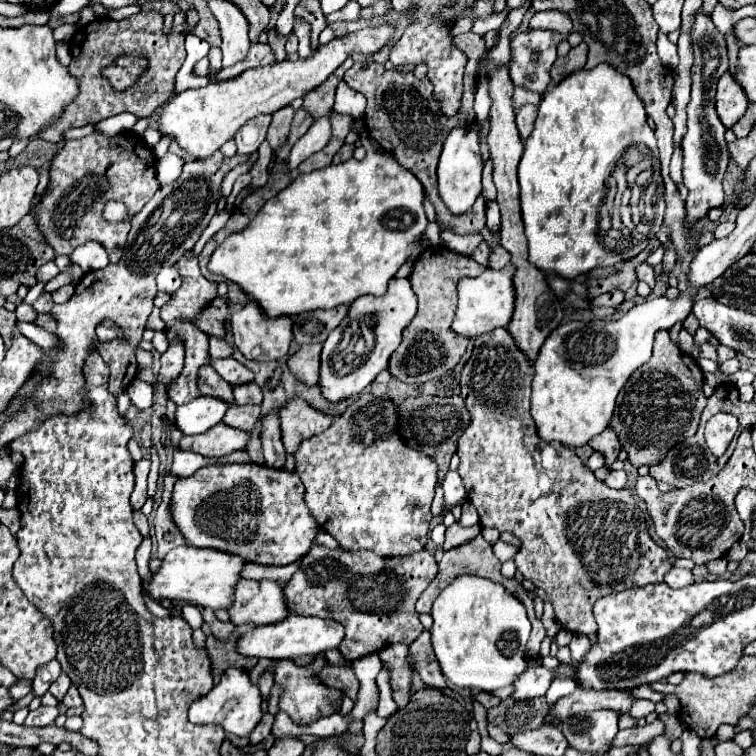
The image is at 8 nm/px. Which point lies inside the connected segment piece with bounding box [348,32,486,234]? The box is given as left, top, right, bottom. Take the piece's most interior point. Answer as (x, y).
(402, 114)

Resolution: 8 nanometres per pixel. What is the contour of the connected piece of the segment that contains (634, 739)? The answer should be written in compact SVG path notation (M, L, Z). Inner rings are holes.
M654 720L652 724L646 726L634 726L628 730L620 730L612 742L612 748L616 746L642 746L646 742L650 742L652 738L660 736L664 730L664 724L660 720Z

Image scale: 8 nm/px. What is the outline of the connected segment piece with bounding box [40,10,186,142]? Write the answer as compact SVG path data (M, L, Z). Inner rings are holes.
M142 10L134 16L128 16L128 24L124 24L124 20L98 18L92 24L86 24L84 28L80 28L68 44L72 52L72 62L68 70L80 78L80 94L72 102L72 106L64 110L60 120L52 124L48 130L44 130L40 138L48 142L60 142L62 134L70 128L78 128L90 122L100 122L104 118L110 118L122 112L132 112L134 116L144 118L144 116L150 116L160 104L164 104L172 96L174 78L186 58L186 50L184 50L184 34L172 32L170 36L164 36L162 24L164 24L162 16ZM132 52L140 54L142 58L148 58L148 68L128 90L116 92L112 90L112 84L108 82L108 78L102 76L102 70L108 68L116 60L116 56L126 56Z

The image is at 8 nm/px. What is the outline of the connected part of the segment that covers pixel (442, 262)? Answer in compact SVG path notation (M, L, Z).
M430 246L414 262L410 284L418 296L418 314L412 320L412 324L404 330L404 340L390 358L390 372L394 378L406 384L424 384L424 380L448 372L460 362L470 338L456 336L450 330L458 302L456 286L460 278L480 276L484 270L486 270L484 266L480 266L476 260L468 256L456 254L448 248L434 248L434 246Z

